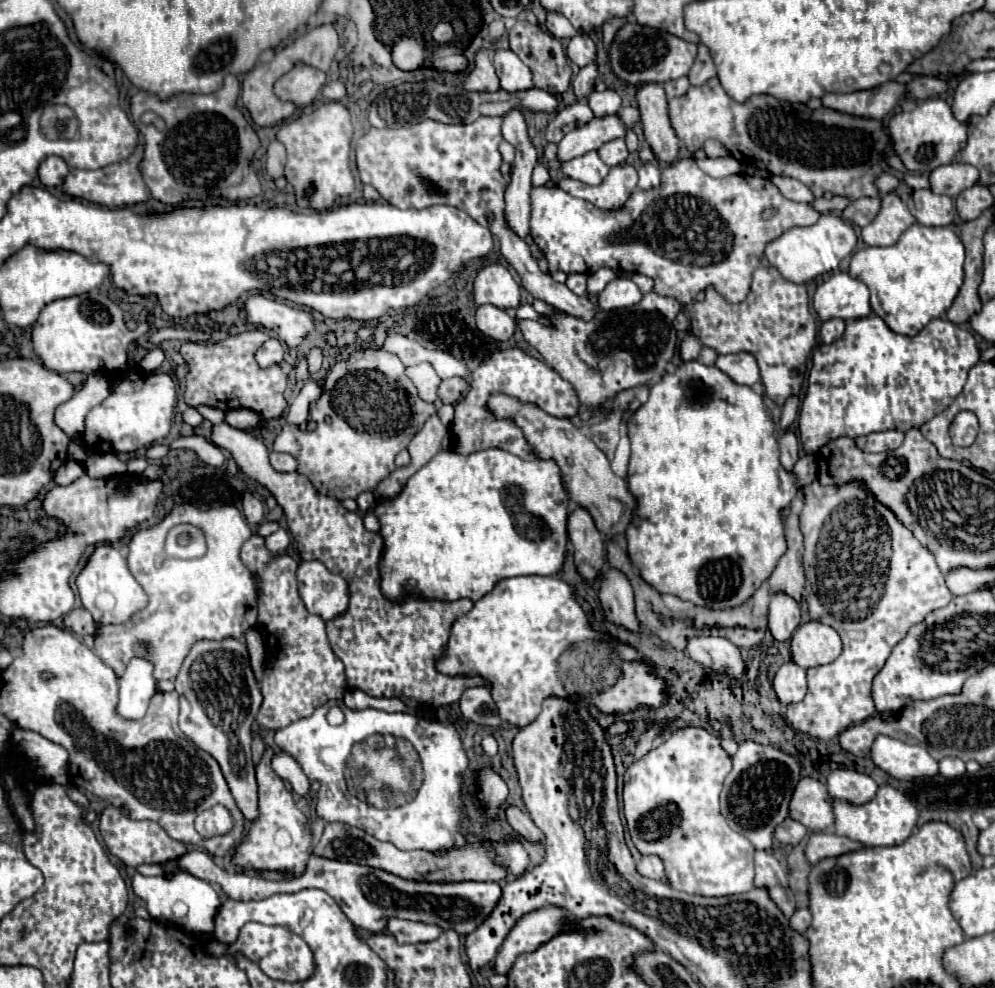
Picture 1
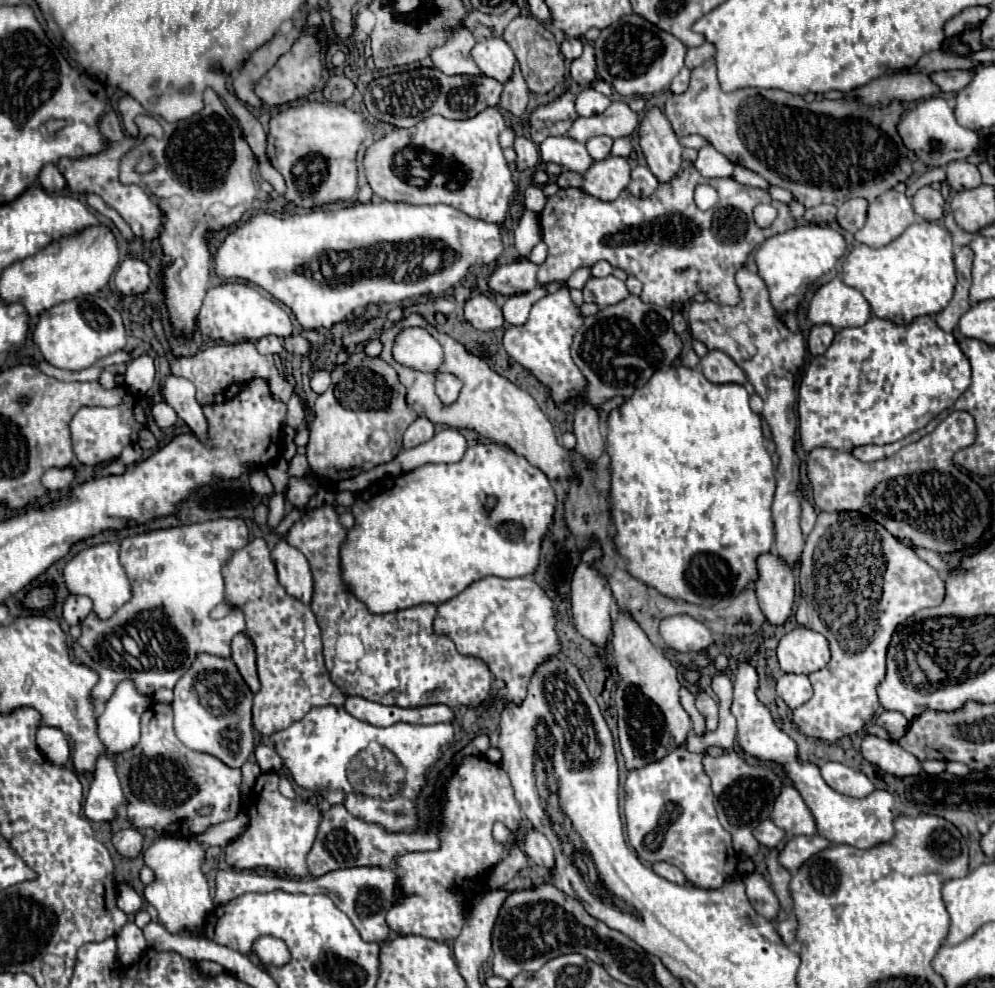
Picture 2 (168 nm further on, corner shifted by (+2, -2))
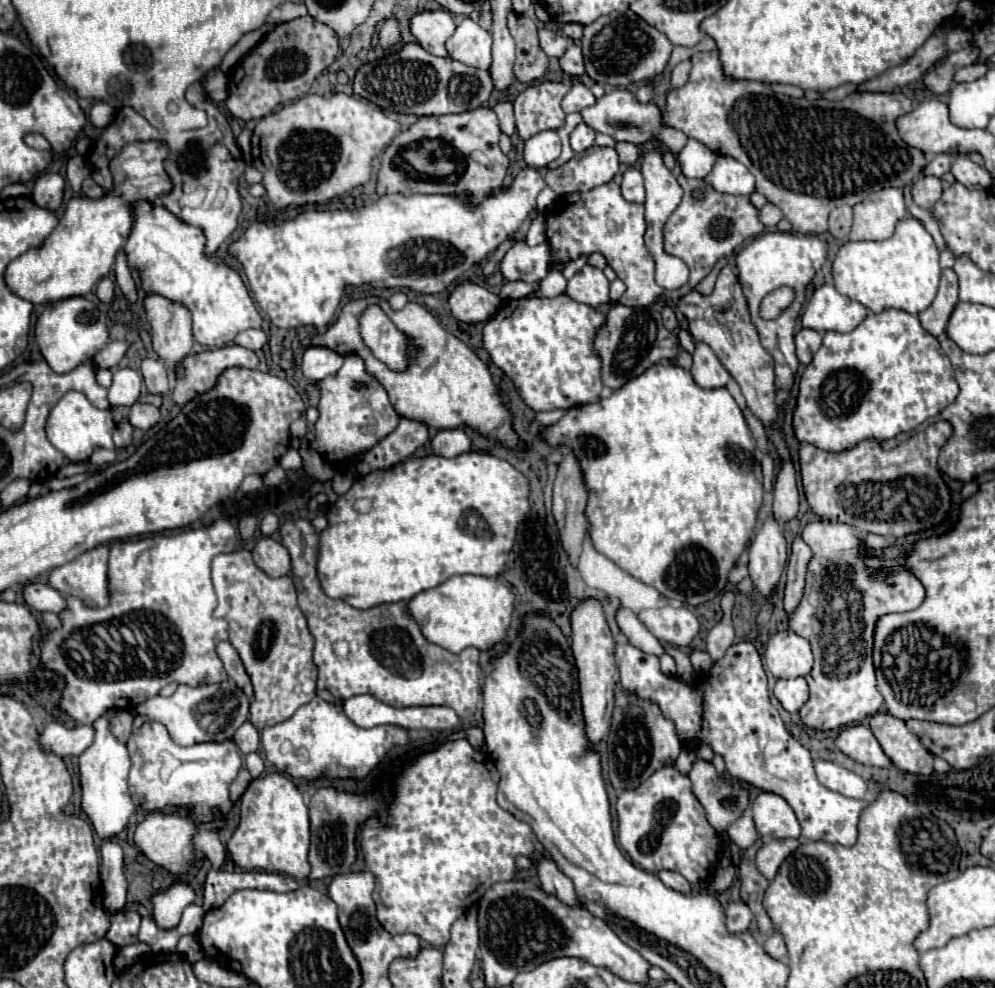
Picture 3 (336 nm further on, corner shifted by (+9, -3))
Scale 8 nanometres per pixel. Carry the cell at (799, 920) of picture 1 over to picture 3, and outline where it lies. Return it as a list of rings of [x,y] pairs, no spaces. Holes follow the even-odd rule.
[[[773,933],[769,939],[765,939],[763,949],[771,959],[777,959],[777,961],[787,959],[787,947],[785,947],[785,941],[783,941],[783,937],[779,933]]]

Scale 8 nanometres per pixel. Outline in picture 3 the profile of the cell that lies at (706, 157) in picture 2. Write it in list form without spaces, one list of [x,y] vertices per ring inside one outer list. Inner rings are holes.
[[[689,139],[681,153],[677,155],[677,161],[685,177],[705,177],[713,169],[715,157],[717,155],[711,149],[707,149],[701,141]]]

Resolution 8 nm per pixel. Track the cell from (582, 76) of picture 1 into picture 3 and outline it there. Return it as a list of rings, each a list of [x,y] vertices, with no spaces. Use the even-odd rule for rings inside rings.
[[[571,43],[567,47],[567,51],[563,53],[563,57],[559,57],[559,63],[561,63],[561,69],[573,77],[577,75],[583,75],[585,73],[585,67],[583,67],[583,55],[581,55],[581,47]]]

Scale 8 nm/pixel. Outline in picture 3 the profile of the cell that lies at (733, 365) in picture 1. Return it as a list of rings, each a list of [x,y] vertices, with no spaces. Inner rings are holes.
[[[695,343],[693,351],[693,367],[691,375],[699,387],[713,389],[713,387],[725,387],[731,375],[725,371],[725,367],[719,363],[715,353],[707,343]]]

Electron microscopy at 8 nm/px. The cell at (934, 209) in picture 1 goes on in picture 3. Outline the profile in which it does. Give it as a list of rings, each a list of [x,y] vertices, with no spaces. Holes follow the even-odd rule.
[[[925,175],[913,183],[911,197],[919,207],[931,209],[935,205],[935,201],[941,197],[941,191],[943,191],[943,181],[933,175]]]

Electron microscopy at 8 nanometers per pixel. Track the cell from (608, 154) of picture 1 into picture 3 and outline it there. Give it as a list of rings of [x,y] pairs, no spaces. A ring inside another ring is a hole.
[[[579,123],[575,127],[575,131],[569,135],[569,143],[571,143],[571,149],[575,153],[581,153],[583,149],[593,147],[593,143],[595,143],[595,131],[587,123]]]

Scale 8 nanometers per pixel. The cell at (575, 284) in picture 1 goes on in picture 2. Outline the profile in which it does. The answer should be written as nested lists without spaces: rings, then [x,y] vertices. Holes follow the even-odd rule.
[[[566,286],[558,288],[554,294],[540,298],[532,310],[530,318],[524,326],[516,326],[504,332],[504,348],[518,364],[528,368],[538,380],[542,380],[550,392],[554,402],[566,402],[568,398],[578,398],[586,384],[584,376],[576,368],[570,356],[570,344],[574,332],[582,326],[582,316],[570,300],[570,292]]]

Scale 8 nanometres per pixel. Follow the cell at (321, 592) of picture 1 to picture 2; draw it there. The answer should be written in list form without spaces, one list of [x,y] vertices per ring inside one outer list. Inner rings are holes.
[[[280,540],[272,550],[272,558],[276,562],[278,580],[284,586],[284,590],[292,598],[310,604],[314,594],[314,578],[306,556],[292,548],[290,544],[286,544],[284,540]]]

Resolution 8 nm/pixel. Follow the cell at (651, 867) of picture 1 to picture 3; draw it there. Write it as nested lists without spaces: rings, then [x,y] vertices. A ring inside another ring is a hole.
[[[661,871],[657,875],[659,875],[659,879],[663,881],[665,887],[669,887],[673,891],[679,891],[683,895],[691,895],[691,885],[689,885],[689,881],[683,875],[679,875],[675,871]]]

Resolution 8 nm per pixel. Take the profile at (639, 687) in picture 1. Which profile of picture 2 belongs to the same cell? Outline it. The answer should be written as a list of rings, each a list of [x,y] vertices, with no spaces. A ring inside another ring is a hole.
[[[482,578],[446,604],[438,606],[434,630],[448,634],[464,656],[480,658],[496,678],[504,680],[502,704],[522,704],[536,668],[562,654],[556,634],[556,610],[550,596],[534,578]]]

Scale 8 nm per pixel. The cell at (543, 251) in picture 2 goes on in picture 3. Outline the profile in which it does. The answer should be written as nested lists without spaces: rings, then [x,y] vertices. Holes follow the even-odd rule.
[[[537,213],[537,217],[531,221],[531,227],[527,231],[527,245],[539,245],[543,241],[547,241],[545,237],[545,215]]]

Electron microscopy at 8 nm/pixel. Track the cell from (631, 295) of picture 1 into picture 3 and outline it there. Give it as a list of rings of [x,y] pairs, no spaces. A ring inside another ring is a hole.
[[[583,265],[581,271],[577,271],[569,281],[567,281],[567,295],[579,303],[585,305],[603,305],[609,301],[609,281],[603,275],[601,269],[593,265]]]

